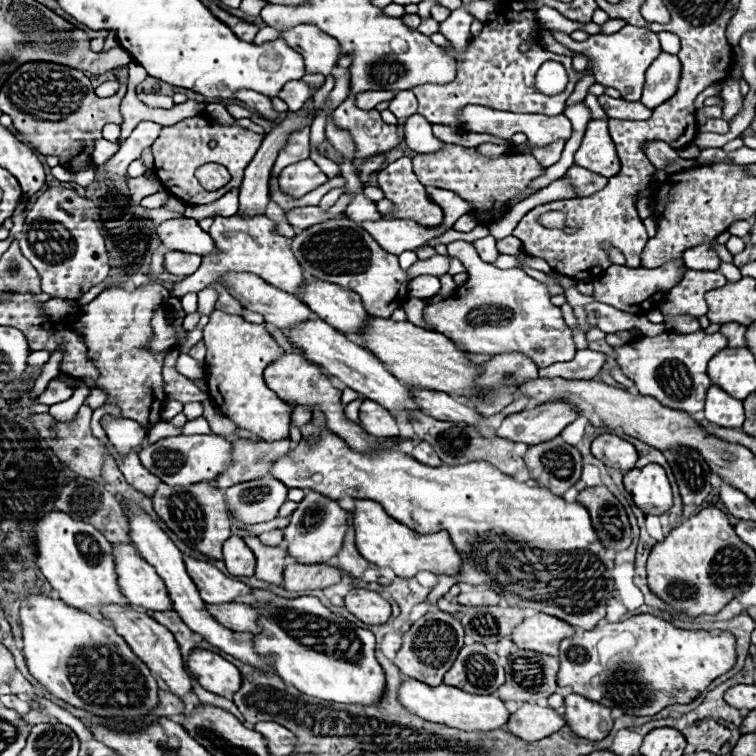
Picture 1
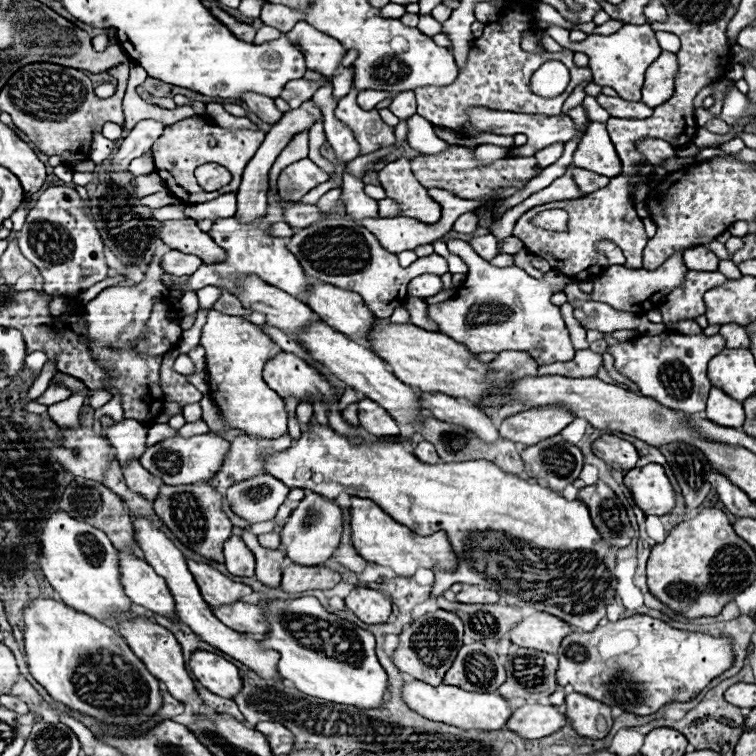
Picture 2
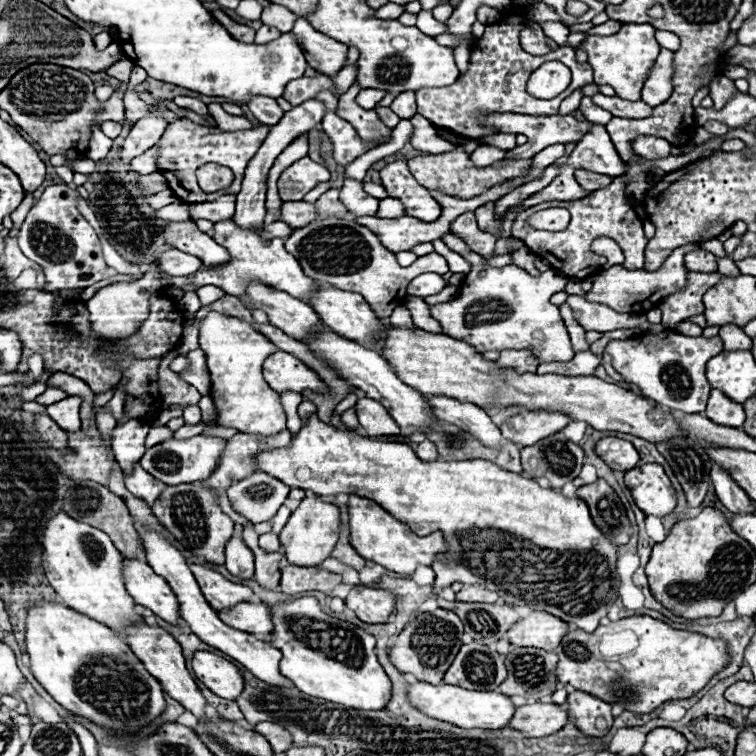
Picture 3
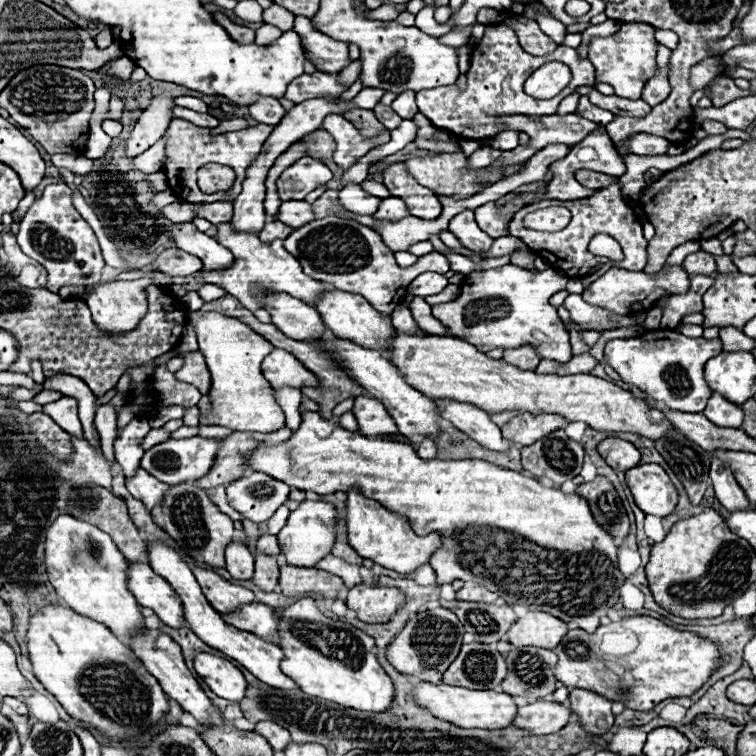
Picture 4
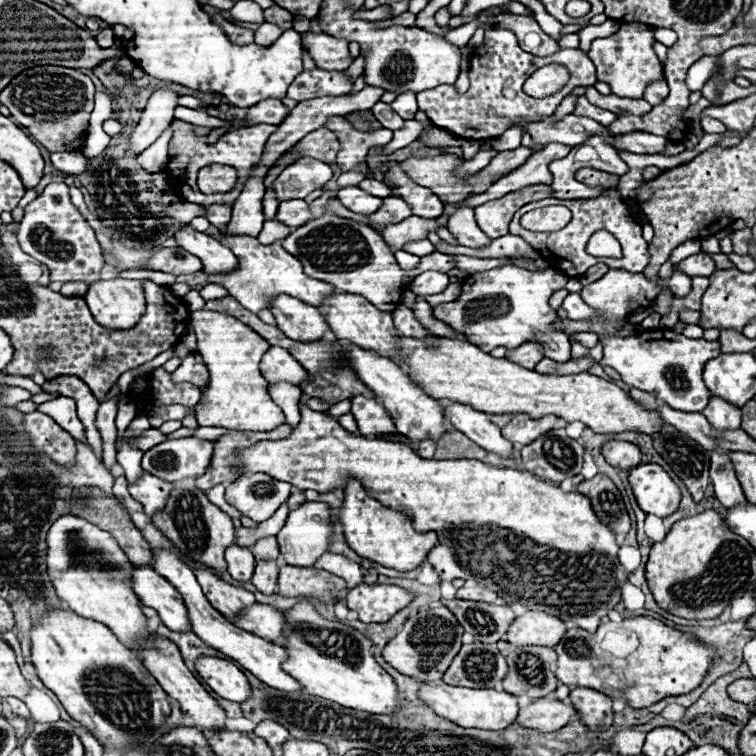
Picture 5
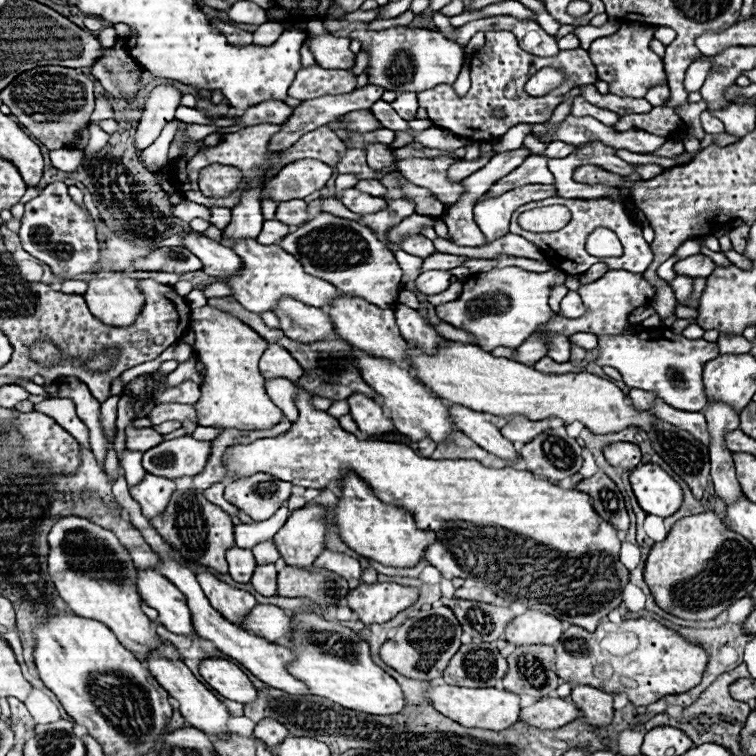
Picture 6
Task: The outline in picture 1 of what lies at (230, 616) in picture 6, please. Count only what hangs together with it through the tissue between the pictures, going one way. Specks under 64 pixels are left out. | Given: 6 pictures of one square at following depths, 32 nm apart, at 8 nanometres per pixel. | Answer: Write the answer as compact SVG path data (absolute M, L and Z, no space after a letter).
M186 556L184 562L188 574L194 578L194 584L198 586L198 592L206 604L226 604L226 602L234 602L238 596L250 594L250 588L246 584L224 576L210 562L194 560L190 556Z

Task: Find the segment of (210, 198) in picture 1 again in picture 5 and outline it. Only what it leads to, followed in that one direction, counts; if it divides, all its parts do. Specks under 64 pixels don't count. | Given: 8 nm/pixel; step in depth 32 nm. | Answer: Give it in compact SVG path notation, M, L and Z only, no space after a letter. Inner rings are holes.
M174 120L172 124L174 124L174 136L170 140L170 150L174 150L174 156L166 164L168 180L170 180L170 184L178 190L178 194L186 202L196 202L196 204L202 204L202 206L212 206L212 204L232 206L236 202L238 194L244 188L242 184L250 178L250 170L256 164L260 164L262 152L264 152L264 146L266 146L270 134L274 134L278 130L278 126L266 126L266 124L246 126L246 128L240 128L236 132L228 132L228 134L220 136L216 144L206 144L206 136L194 136L192 134L192 124L182 122L182 120ZM208 164L228 164L228 166L234 166L238 170L238 176L240 176L236 188L232 192L228 192L228 194L212 194L212 196L202 194L198 190L198 186L196 186L196 174L198 174L200 168L204 168Z

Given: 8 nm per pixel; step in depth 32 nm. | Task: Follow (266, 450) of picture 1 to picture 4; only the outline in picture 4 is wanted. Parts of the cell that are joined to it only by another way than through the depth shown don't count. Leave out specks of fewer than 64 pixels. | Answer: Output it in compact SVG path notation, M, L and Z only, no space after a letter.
M282 426L280 430L270 432L270 434L232 432L230 436L220 440L222 446L218 448L218 454L214 458L214 466L210 468L210 472L204 478L196 480L196 484L204 490L210 490L216 486L226 486L226 484L246 476L250 470L248 470L248 466L244 466L242 454L246 454L248 450L258 446L258 442L284 442L290 434L292 434L292 430L288 426Z

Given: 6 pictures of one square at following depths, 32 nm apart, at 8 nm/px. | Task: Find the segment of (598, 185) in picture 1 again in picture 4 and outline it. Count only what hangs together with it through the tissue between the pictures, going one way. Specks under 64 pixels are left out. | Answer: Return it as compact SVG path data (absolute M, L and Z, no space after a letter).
M578 170L576 172L576 180L580 184L584 184L586 188L606 188L610 184L614 184L618 178L616 176L610 176L610 174L602 174L602 172L594 172L594 170Z

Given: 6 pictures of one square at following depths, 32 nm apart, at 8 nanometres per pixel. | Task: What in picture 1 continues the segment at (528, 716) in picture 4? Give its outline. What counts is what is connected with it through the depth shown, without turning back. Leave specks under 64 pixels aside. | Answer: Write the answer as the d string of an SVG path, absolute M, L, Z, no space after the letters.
M524 704L510 716L504 728L526 742L534 742L554 734L562 726L566 726L566 720L554 708Z

